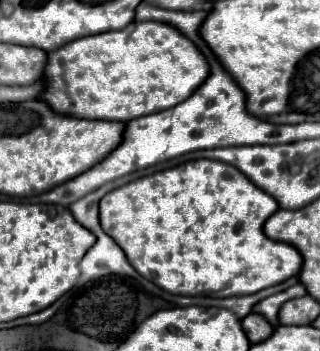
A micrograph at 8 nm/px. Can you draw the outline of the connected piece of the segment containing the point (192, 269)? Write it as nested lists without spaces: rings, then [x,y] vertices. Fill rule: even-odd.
[[[196,159],[196,161],[188,161],[184,165],[178,165],[174,169],[166,169],[148,177],[142,177],[138,181],[132,181],[124,187],[118,187],[114,191],[110,191],[102,201],[100,201],[100,225],[102,229],[122,247],[122,251],[126,253],[130,265],[148,281],[152,281],[158,287],[168,287],[164,291],[168,293],[176,293],[176,295],[210,295],[210,297],[232,297],[232,295],[242,295],[242,293],[258,293],[258,289],[266,289],[270,285],[278,285],[294,275],[300,273],[300,265],[302,265],[302,257],[300,253],[286,243],[278,243],[272,241],[264,235],[262,225],[264,221],[278,211],[278,203],[274,201],[274,197],[270,197],[268,193],[264,193],[262,189],[258,189],[248,177],[244,177],[242,173],[238,173],[238,169],[234,169],[232,165],[226,165],[222,161],[214,161],[214,159]]]

